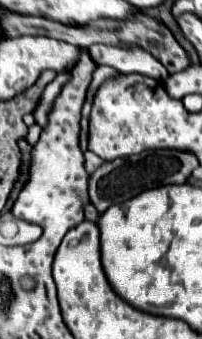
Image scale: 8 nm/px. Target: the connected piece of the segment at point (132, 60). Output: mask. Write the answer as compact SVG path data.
M92 45L88 53L92 61L96 61L96 65L108 65L120 75L142 73L154 77L156 81L164 81L168 77L168 71L148 51L140 47L118 49L114 45Z

